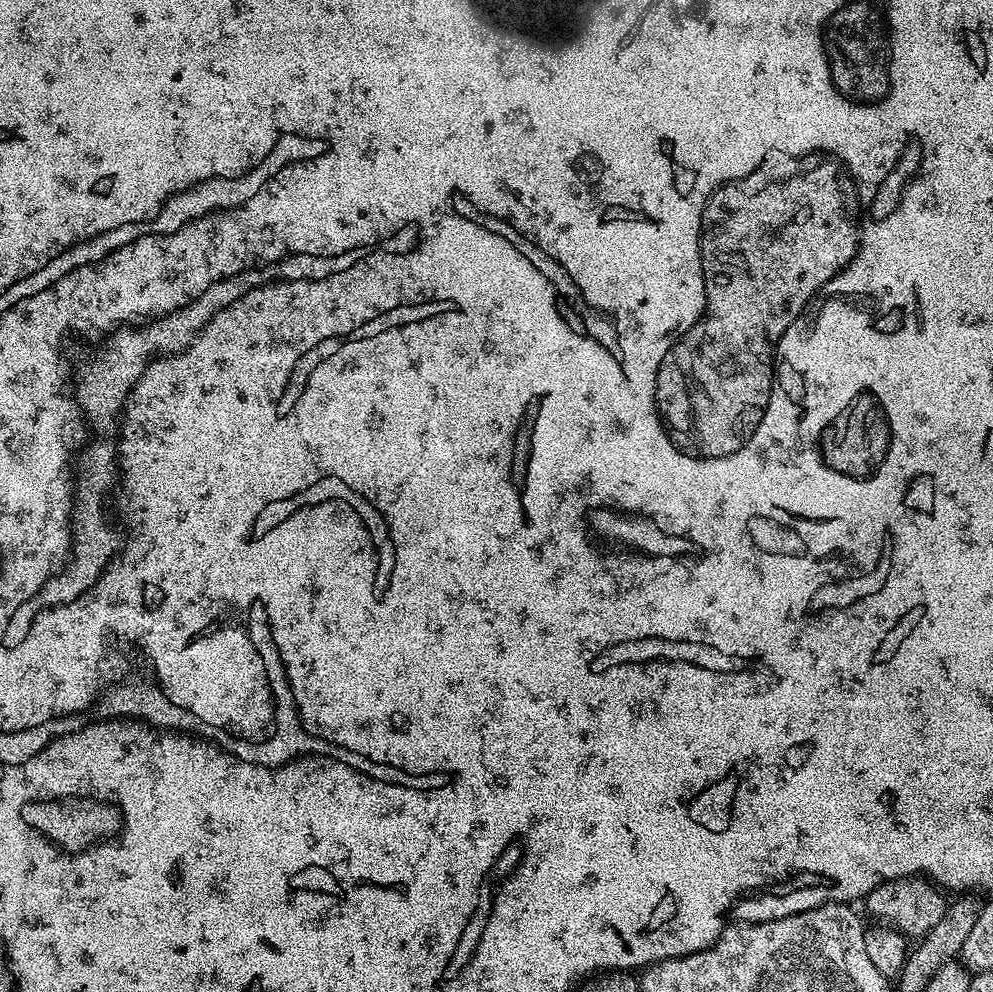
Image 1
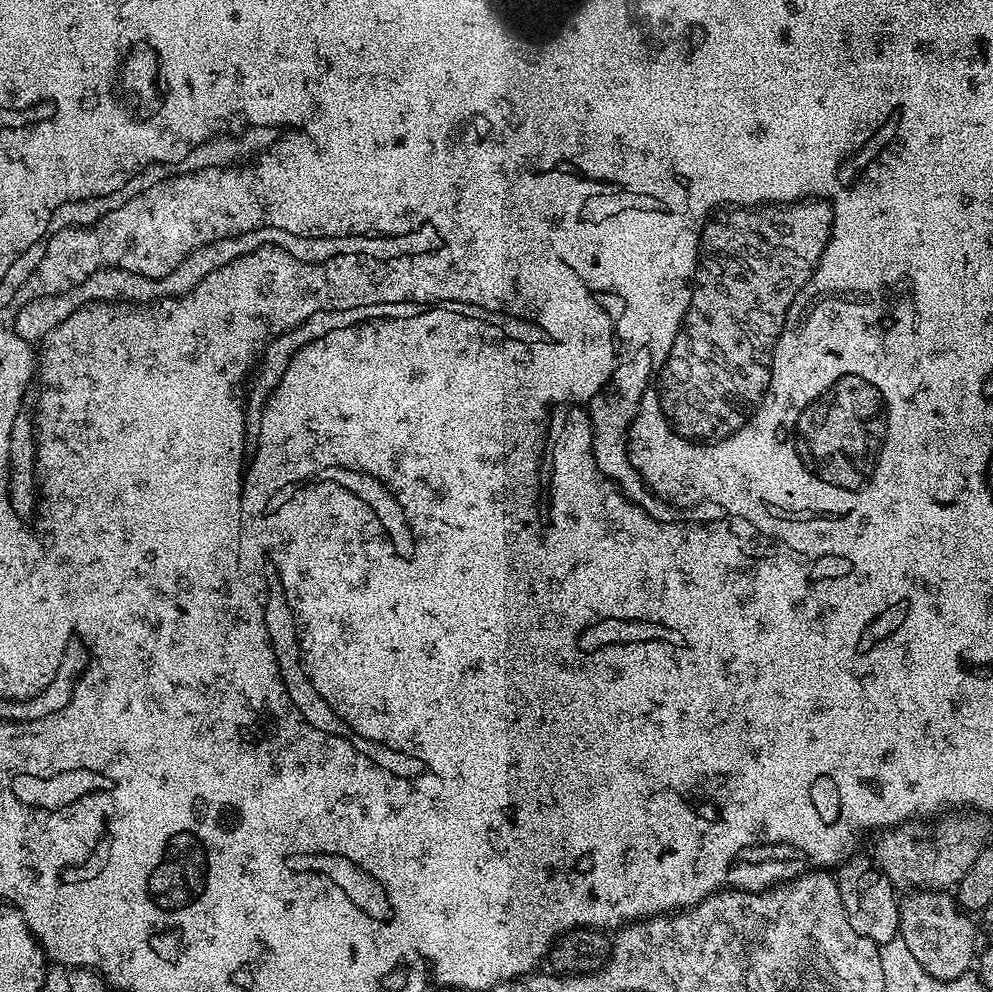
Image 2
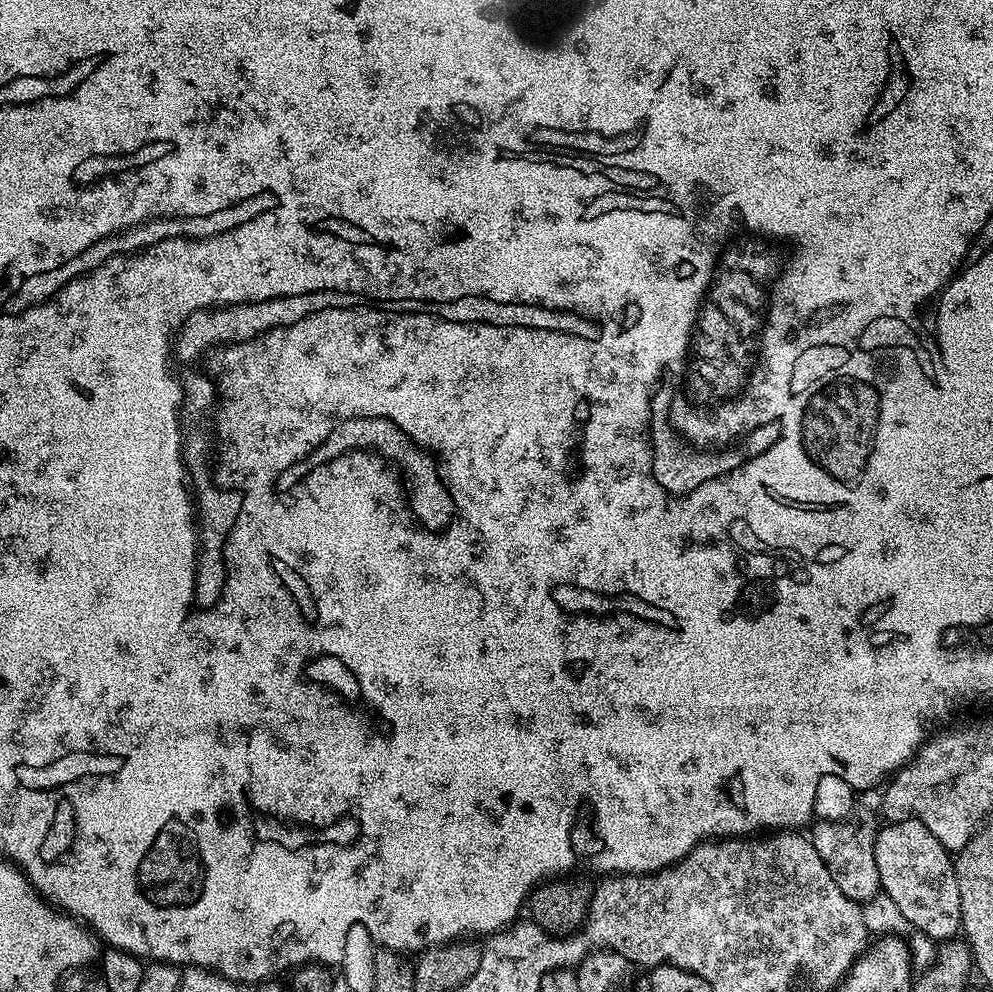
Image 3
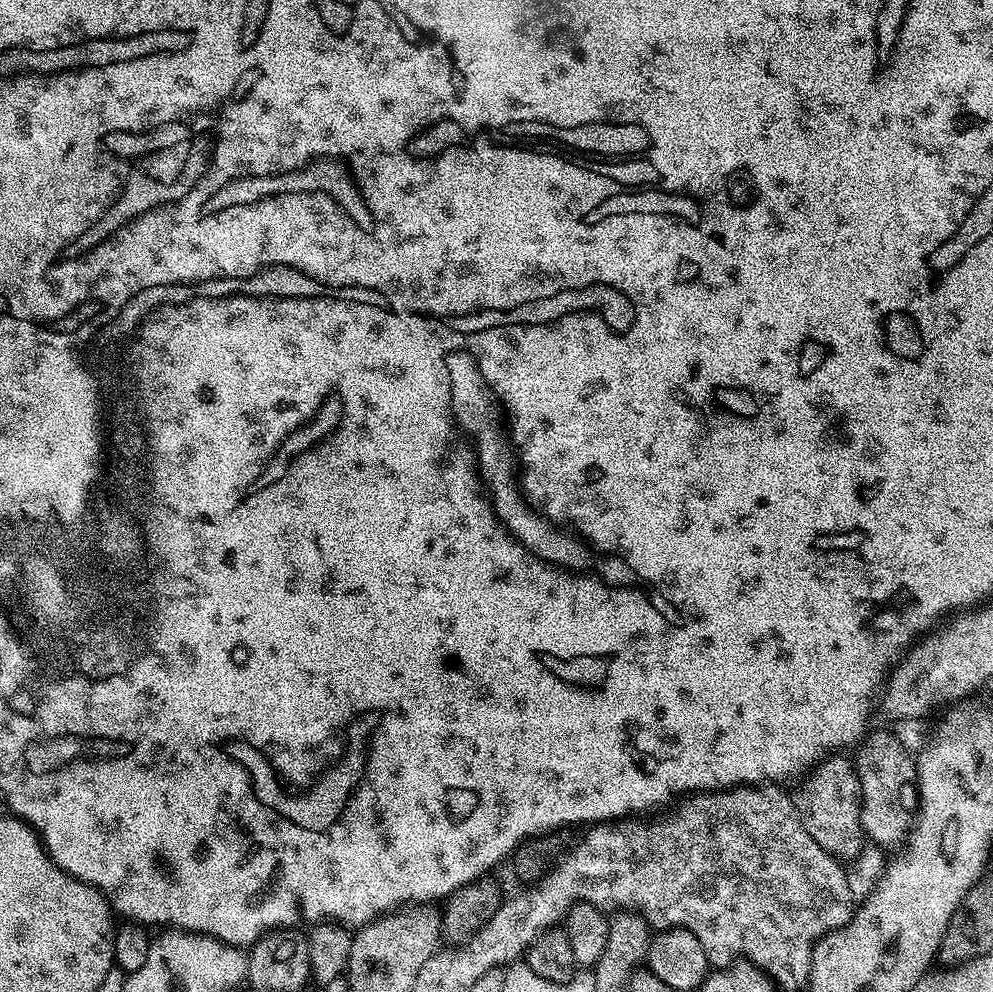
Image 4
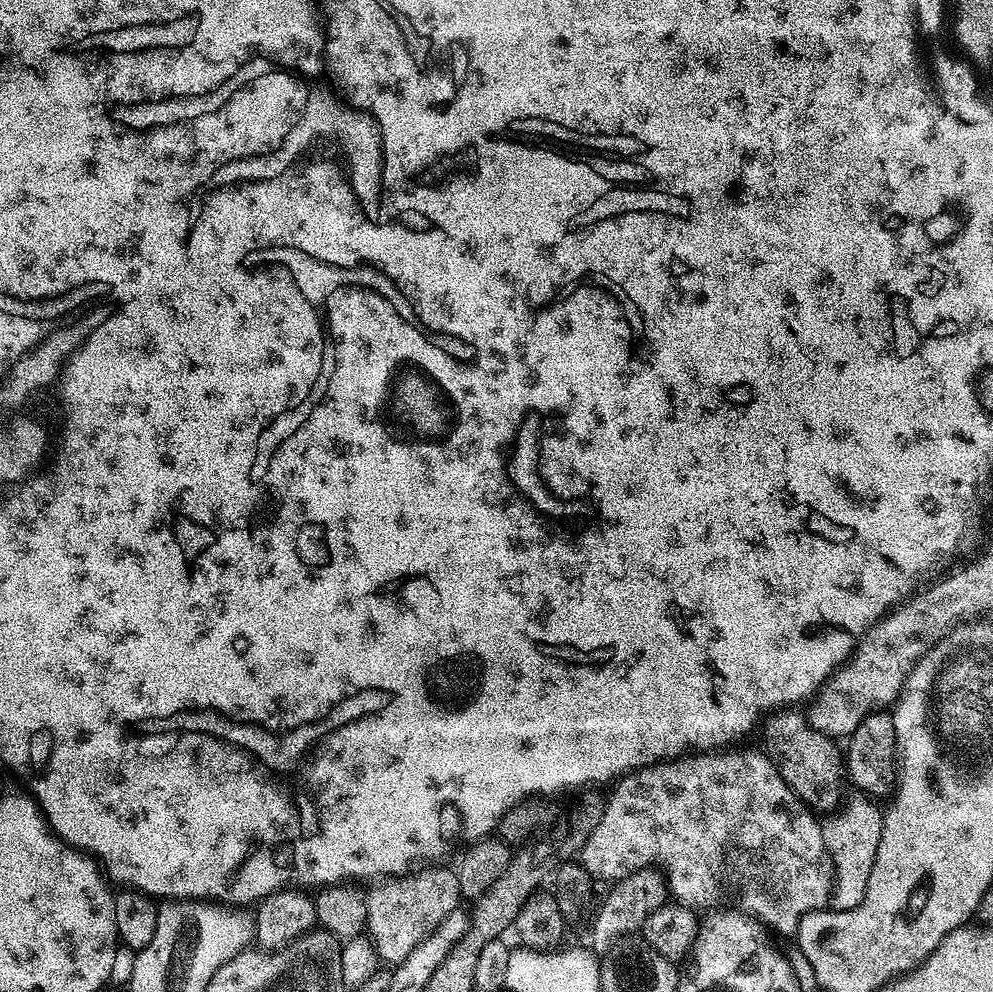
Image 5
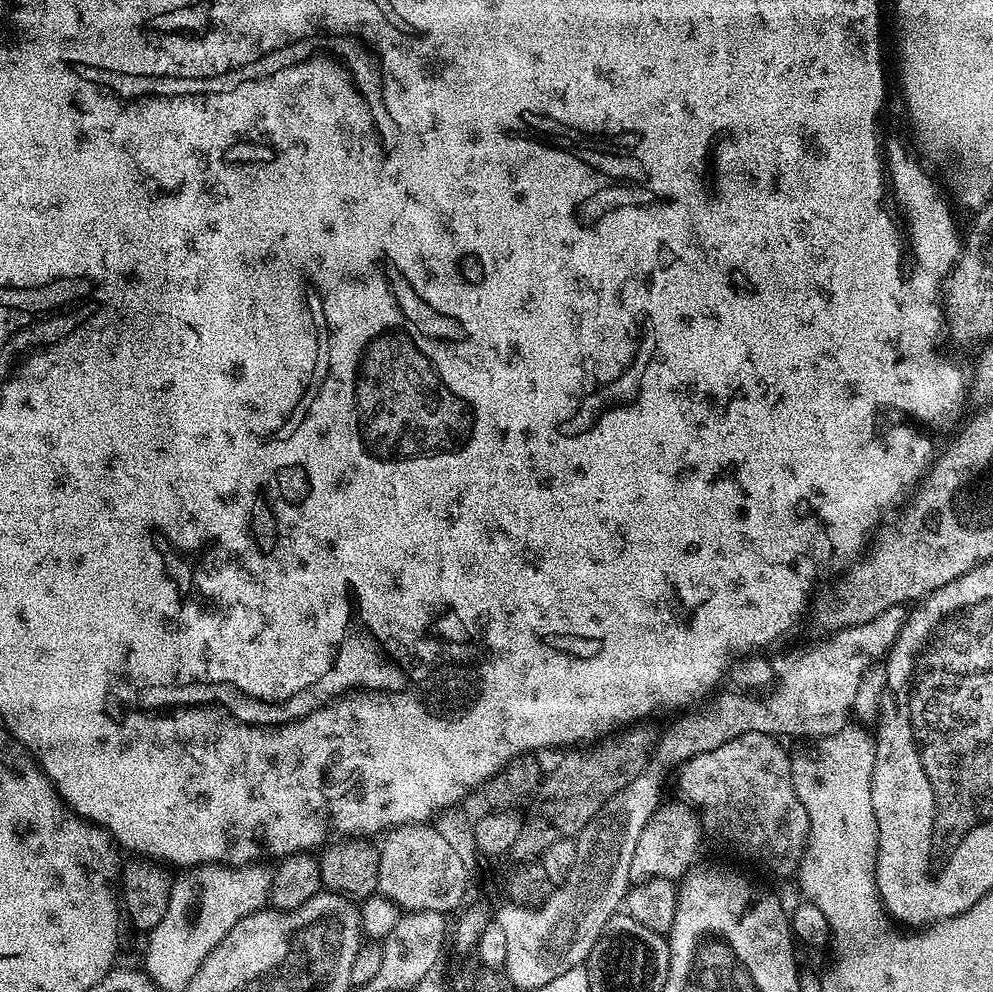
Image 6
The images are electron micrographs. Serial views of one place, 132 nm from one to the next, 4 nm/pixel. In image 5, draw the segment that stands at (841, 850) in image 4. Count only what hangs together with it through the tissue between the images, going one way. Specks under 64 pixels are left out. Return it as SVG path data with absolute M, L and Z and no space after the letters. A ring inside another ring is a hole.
M783 708L765 715L760 728L764 740L762 748L797 798L817 813L828 814L841 799L840 782L845 781L846 764L841 751L839 754L835 746L837 743L831 737L814 731L807 717L798 711L796 708Z

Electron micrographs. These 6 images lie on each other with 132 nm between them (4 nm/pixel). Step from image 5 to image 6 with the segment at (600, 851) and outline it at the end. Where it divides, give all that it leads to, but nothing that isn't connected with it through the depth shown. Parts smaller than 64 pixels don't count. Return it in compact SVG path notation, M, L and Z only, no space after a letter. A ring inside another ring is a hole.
M742 734L742 738L734 738L726 742L726 746L718 746L718 750L698 754L679 765L679 795L699 811L705 829L713 828L726 843L733 844L752 860L761 860L776 872L795 873L808 845L808 819L806 808L798 802L798 794L794 790L792 756L780 744L783 743L775 736Z

